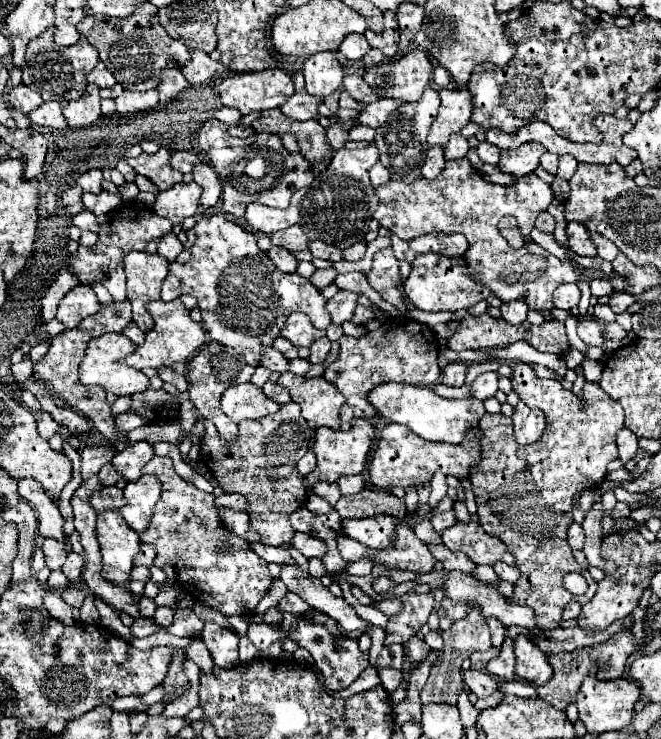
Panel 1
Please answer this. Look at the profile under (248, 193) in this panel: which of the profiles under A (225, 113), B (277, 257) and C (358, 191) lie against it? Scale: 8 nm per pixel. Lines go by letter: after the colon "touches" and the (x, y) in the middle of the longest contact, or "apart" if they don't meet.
A: touches (221, 121)
B: apart
C: touches (275, 207)

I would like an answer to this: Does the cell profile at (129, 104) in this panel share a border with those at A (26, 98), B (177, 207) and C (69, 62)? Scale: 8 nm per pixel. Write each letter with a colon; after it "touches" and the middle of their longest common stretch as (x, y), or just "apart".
A: apart
B: apart
C: apart

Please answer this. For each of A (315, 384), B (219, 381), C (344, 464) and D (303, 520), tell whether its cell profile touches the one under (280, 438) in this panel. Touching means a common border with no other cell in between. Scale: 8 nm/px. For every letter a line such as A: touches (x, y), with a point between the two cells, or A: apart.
A: touches (301, 414)
B: touches (219, 433)
C: touches (313, 438)
D: touches (290, 520)

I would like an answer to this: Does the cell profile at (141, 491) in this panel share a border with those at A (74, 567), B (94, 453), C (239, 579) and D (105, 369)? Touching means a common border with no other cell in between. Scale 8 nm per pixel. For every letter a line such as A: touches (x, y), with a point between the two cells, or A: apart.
A: apart
B: apart
C: touches (157, 501)
D: apart

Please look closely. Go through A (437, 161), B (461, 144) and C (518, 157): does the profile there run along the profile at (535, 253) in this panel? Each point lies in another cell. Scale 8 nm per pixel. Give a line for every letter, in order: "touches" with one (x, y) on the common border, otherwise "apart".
A: touches (436, 176)
B: touches (456, 159)
C: touches (524, 175)

